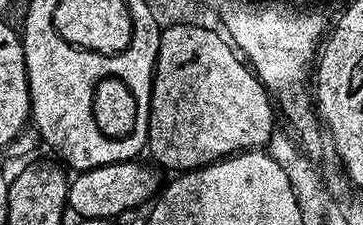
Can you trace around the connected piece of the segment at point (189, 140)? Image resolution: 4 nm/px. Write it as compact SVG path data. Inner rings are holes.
M179 23L170 28L161 29L162 37L158 47L158 61L154 67L154 85L150 95L150 135L148 137L148 152L151 152L166 168L175 168L175 173L189 172L195 168L202 168L205 164L212 164L216 160L224 160L228 156L234 156L238 152L249 152L261 149L270 140L274 132L274 116L276 108L272 103L272 97L258 77L254 75L249 64L232 47L231 41L222 32L201 29L200 26Z

